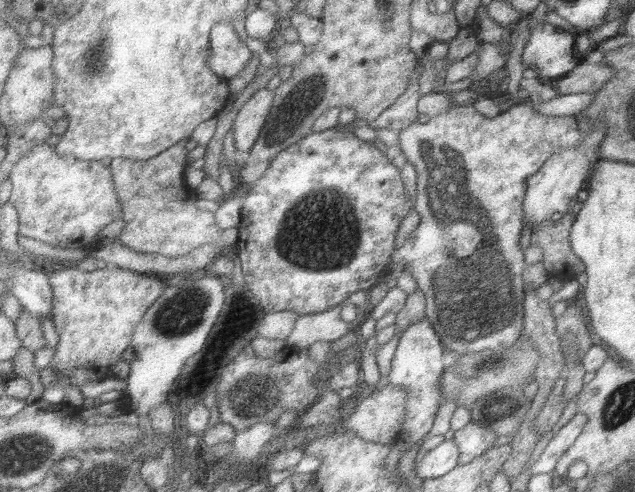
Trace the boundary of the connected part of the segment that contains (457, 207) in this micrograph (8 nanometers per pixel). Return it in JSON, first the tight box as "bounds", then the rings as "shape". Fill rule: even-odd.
{"bounds":[394,103,586,355],"shape":[[[512,103],[510,111],[502,113],[496,119],[486,117],[484,113],[480,113],[476,107],[452,107],[452,111],[430,119],[428,123],[414,123],[412,127],[400,131],[400,147],[404,149],[404,153],[408,155],[408,161],[412,165],[416,165],[418,175],[420,175],[420,185],[418,185],[418,201],[416,201],[416,211],[422,215],[422,223],[420,227],[408,237],[406,245],[402,249],[396,251],[394,255],[394,265],[396,263],[404,263],[404,269],[408,273],[412,273],[412,277],[416,279],[420,291],[426,295],[428,299],[428,321],[434,325],[434,331],[438,333],[438,337],[444,343],[444,349],[448,355],[456,353],[456,355],[468,355],[468,353],[484,353],[484,351],[508,351],[512,349],[520,339],[522,339],[522,331],[526,329],[526,251],[522,251],[520,247],[520,237],[526,225],[526,195],[528,195],[528,181],[530,177],[534,177],[554,155],[564,153],[566,149],[574,147],[578,149],[580,143],[584,143],[586,135],[584,131],[580,131],[578,125],[578,117],[548,117],[542,115],[538,109],[530,107],[530,105],[520,105],[520,103]]]}

